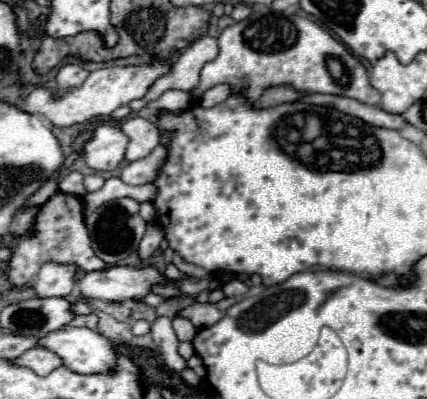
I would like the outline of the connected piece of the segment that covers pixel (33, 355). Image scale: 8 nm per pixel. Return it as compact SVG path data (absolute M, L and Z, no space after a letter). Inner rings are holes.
M36 346L28 352L24 352L20 358L16 358L16 364L32 368L38 376L46 376L52 370L62 366L62 358L44 346Z

